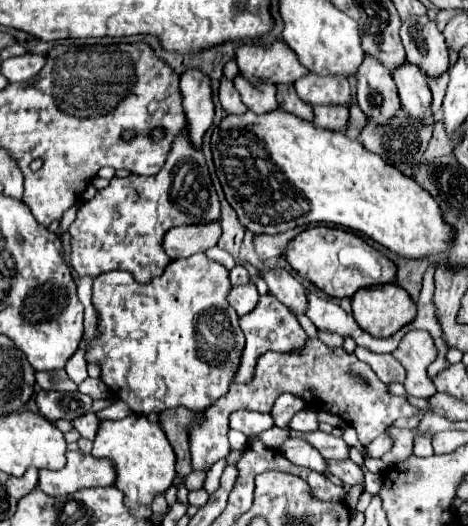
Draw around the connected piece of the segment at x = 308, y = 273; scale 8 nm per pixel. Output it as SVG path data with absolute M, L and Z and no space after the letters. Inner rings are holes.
M313 226L299 232L287 244L287 262L301 278L309 280L321 292L333 298L351 298L359 288L395 282L395 264L381 252L367 246L357 234L343 228ZM355 254L361 254L359 262L355 262Z

